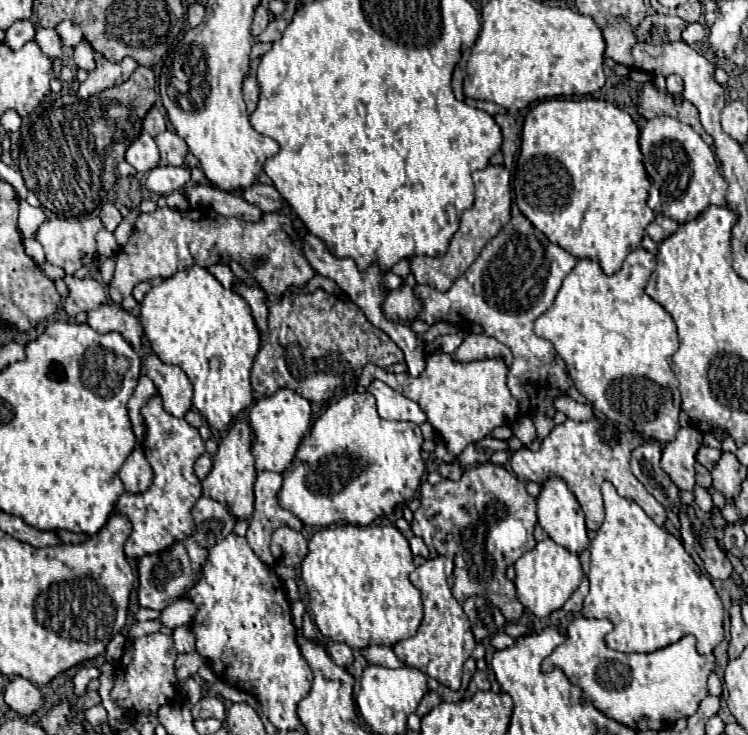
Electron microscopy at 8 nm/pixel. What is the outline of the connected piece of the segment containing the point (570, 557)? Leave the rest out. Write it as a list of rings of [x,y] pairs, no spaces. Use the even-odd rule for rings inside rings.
[[[550,537],[540,541],[532,551],[526,551],[516,563],[516,593],[520,603],[530,609],[536,617],[548,617],[552,611],[560,609],[570,595],[578,589],[584,579],[580,557],[566,547],[554,543]]]

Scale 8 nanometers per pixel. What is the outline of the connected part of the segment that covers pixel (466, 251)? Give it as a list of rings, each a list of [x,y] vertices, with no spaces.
[[[488,165],[482,171],[472,173],[476,185],[476,201],[470,209],[466,209],[460,217],[460,229],[450,241],[448,251],[442,257],[412,257],[412,275],[416,277],[418,285],[430,285],[438,291],[448,291],[450,285],[476,261],[482,247],[498,235],[498,231],[510,221],[510,205],[512,205],[512,191],[510,191],[510,171],[500,165]]]

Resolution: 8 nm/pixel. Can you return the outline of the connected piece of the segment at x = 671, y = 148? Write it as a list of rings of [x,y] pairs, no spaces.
[[[654,117],[640,129],[638,143],[652,183],[648,195],[648,207],[652,211],[686,223],[696,219],[708,205],[726,205],[724,197],[728,185],[720,175],[716,155],[690,125],[684,125],[674,117]]]

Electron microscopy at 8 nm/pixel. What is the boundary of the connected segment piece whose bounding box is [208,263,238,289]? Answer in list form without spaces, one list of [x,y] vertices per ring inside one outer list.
[[[212,265],[212,267],[208,267],[208,271],[222,283],[222,287],[226,287],[226,289],[232,289],[234,287],[234,283],[238,283],[236,281],[236,275],[232,273],[232,269],[228,267],[228,265]]]

